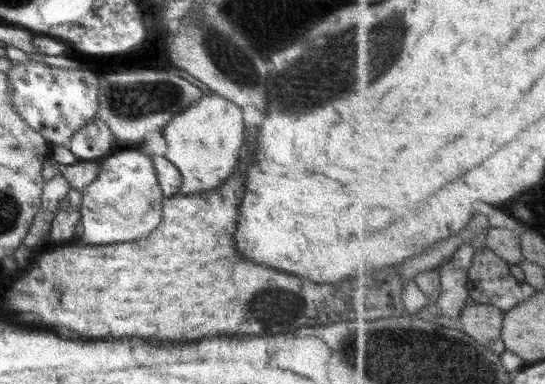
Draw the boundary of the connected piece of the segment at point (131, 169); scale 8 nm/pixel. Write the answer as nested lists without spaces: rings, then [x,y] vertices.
[[[142,147],[122,148],[104,157],[96,180],[82,191],[79,209],[84,228],[79,241],[84,245],[130,243],[147,239],[162,221],[162,190],[152,157]]]

